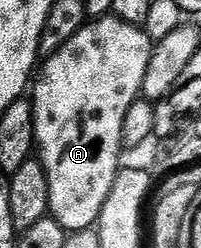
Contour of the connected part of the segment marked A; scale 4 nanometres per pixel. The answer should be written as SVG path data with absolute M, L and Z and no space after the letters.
M113 16L96 18L87 21L80 32L68 40L68 44L49 55L37 71L32 86L36 158L48 176L49 217L55 218L67 232L91 229L97 223L101 209L112 192L113 182L120 169L118 152L123 151L122 129L125 117L130 107L140 98L151 49L151 40L143 27L129 26Z

